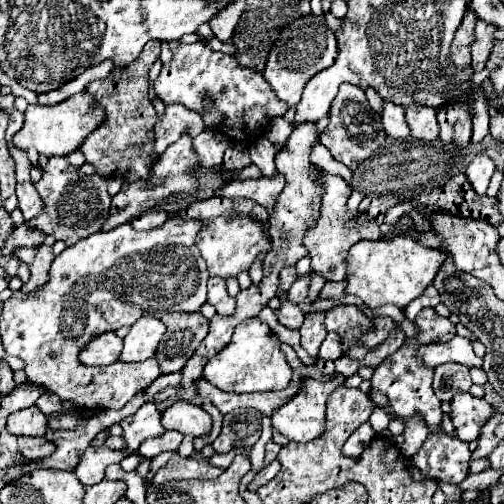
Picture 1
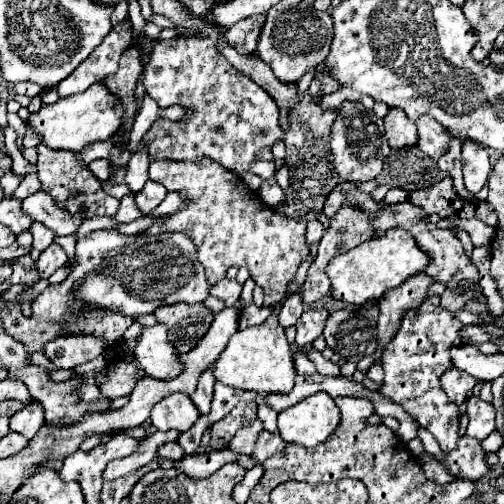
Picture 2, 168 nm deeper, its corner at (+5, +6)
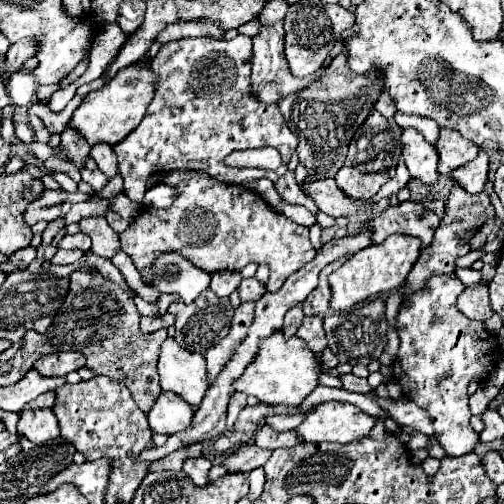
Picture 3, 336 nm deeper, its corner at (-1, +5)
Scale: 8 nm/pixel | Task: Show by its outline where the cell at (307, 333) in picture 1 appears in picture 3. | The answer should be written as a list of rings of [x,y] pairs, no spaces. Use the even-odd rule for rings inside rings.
[[[306,316],[302,320],[302,326],[298,328],[296,336],[302,338],[314,352],[326,350],[326,334],[322,330],[322,318],[318,318],[318,316]]]

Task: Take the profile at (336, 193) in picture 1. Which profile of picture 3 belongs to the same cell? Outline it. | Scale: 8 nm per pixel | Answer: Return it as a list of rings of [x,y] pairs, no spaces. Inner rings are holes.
[[[346,258],[342,260],[336,260],[332,264],[328,264],[322,272],[320,272],[320,284],[316,290],[312,290],[308,294],[308,298],[304,300],[302,304],[302,310],[306,316],[318,316],[318,314],[324,314],[328,310],[328,302],[330,302],[330,288],[328,288],[328,274],[334,272],[336,268],[342,266],[342,262],[346,262]]]

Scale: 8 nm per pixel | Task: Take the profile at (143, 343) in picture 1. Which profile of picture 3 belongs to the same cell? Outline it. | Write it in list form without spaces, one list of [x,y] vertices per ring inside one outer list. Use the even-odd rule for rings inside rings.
[[[168,338],[160,350],[158,374],[162,390],[178,394],[192,408],[200,406],[208,390],[208,370],[202,354],[182,350],[174,338]]]

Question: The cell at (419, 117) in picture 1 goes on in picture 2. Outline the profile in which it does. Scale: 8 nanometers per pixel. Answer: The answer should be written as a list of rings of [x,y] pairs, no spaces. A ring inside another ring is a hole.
[[[420,115],[416,121],[418,127],[418,147],[432,159],[438,159],[440,153],[448,147],[448,133],[444,127],[430,115]]]

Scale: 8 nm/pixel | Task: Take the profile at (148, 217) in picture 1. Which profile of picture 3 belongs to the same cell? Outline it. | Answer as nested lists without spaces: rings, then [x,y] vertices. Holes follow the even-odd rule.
[[[158,184],[154,188],[148,188],[142,206],[144,208],[166,208],[174,202],[176,196],[178,196],[178,188],[168,186],[168,184]]]

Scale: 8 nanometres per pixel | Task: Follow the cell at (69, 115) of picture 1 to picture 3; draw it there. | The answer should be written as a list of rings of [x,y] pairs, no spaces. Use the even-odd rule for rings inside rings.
[[[134,64],[126,66],[126,70],[120,70],[104,88],[90,92],[82,106],[74,112],[72,120],[68,122],[74,126],[90,144],[106,142],[110,146],[122,142],[144,118],[144,112],[154,98],[154,86],[158,82],[158,76],[150,70],[146,64]]]

